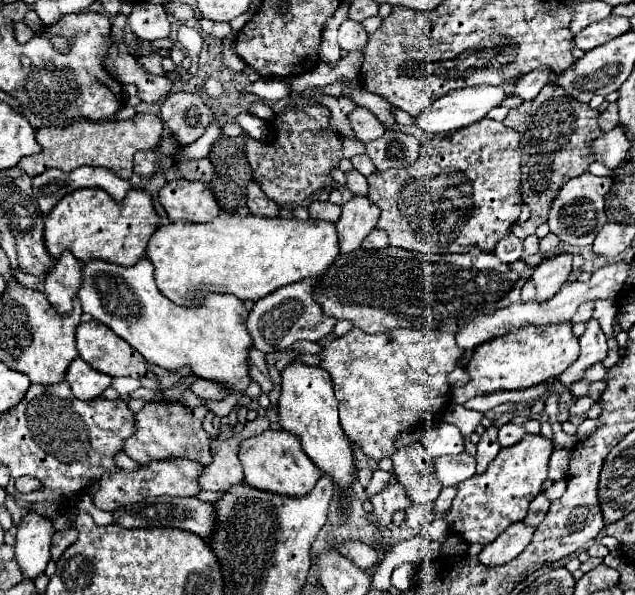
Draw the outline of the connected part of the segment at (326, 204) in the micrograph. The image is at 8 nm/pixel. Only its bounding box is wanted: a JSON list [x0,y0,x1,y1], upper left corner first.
[309,201,341,221]

